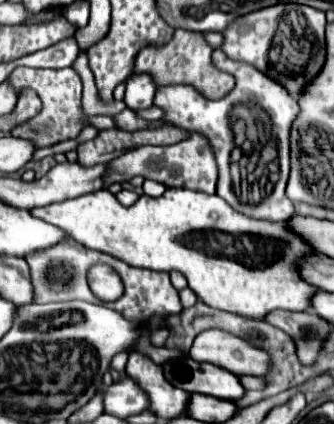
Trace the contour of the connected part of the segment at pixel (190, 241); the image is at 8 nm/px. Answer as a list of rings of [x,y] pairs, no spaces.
[[[166,189],[162,197],[140,197],[136,205],[124,207],[108,191],[94,191],[92,195],[80,195],[80,199],[68,199],[52,203],[48,207],[38,207],[30,211],[34,217],[60,227],[68,237],[82,243],[88,249],[108,253],[132,267],[144,267],[154,271],[180,271],[188,279],[188,287],[214,309],[236,313],[248,319],[262,319],[272,309],[286,311],[310,311],[310,297],[316,287],[308,285],[296,273],[296,261],[312,249],[290,229],[286,223],[258,221],[234,211],[222,197],[204,195],[190,189]]]

